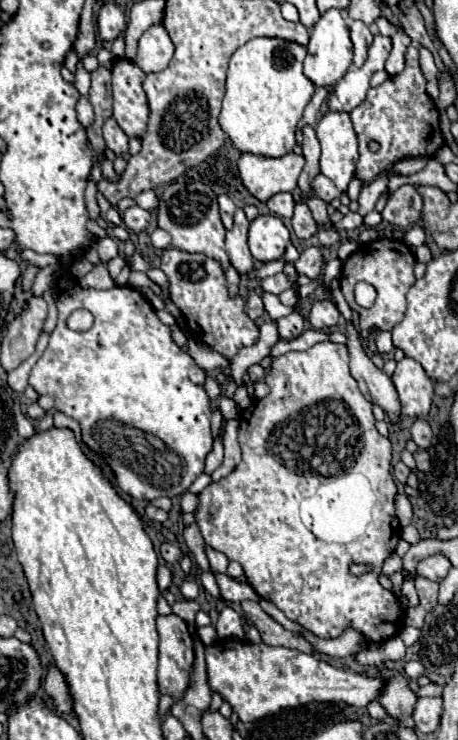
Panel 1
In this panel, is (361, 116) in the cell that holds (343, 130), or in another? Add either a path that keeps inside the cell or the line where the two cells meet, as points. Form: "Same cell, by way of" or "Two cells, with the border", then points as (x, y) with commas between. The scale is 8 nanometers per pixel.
Two cells, with the border (350, 113), (353, 129), (355, 130), (355, 133), (357, 133), (358, 137), (359, 152), (359, 160), (356, 166), (356, 171), (354, 172), (354, 176)

